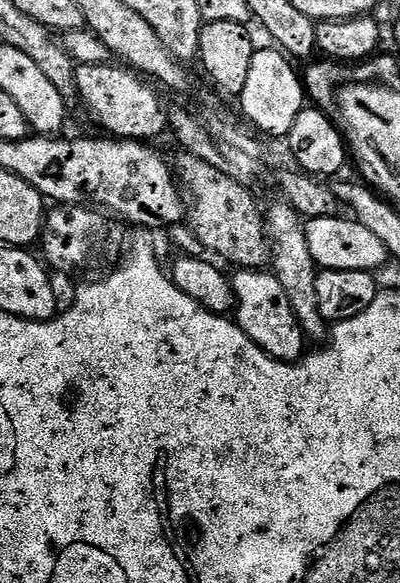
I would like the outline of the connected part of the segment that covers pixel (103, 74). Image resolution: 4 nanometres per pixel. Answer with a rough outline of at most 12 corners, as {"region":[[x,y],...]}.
{"region":[[118,64],[78,66],[81,105],[119,140],[167,133],[159,91]]}

